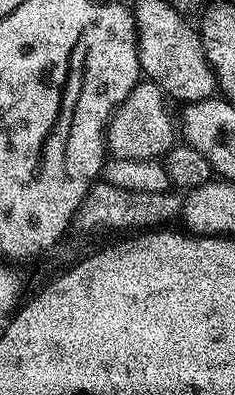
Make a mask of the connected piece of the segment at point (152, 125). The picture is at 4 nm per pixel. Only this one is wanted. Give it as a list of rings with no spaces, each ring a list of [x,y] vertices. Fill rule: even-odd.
[[[140,81],[106,120],[105,140],[110,154],[125,161],[145,161],[166,156],[177,143],[177,127],[171,124],[166,102],[168,100],[160,87],[150,81]]]

